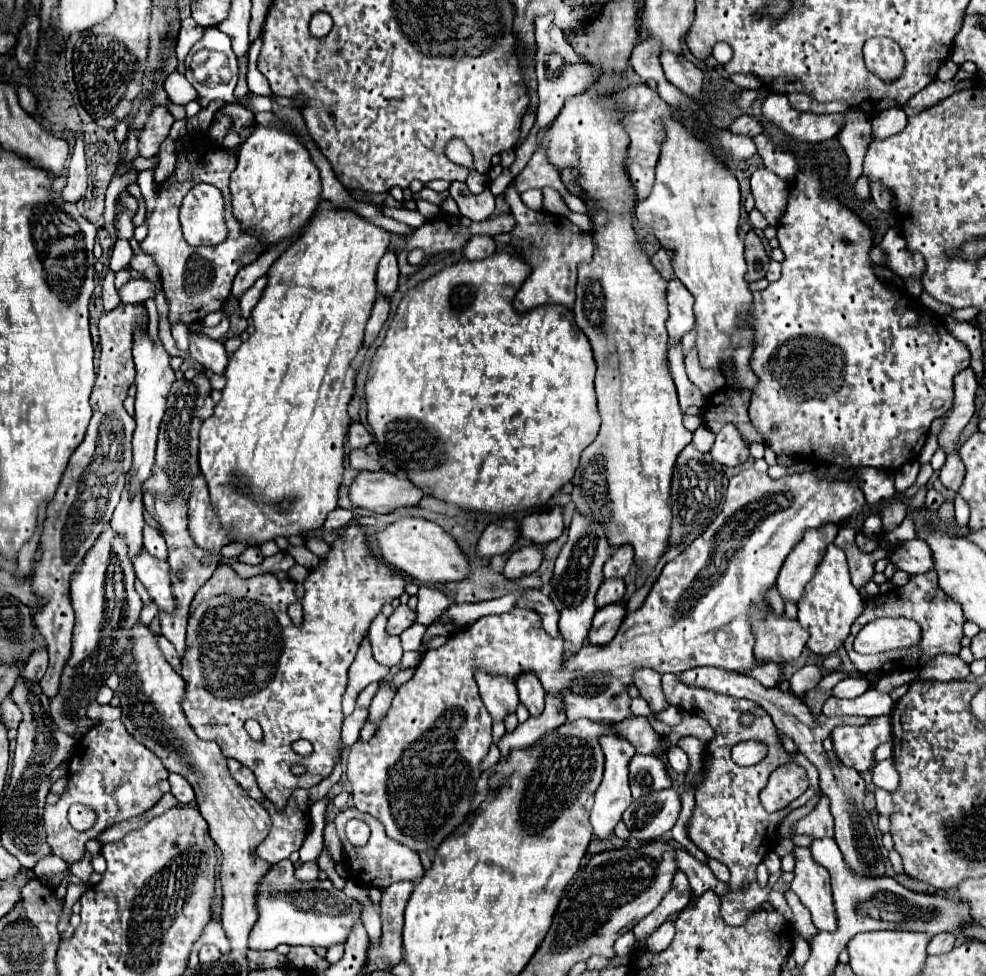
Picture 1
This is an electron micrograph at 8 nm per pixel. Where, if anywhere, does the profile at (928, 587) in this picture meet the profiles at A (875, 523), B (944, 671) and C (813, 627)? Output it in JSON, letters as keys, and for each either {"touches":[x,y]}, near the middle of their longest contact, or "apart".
{"A":"apart","B":{"touches":[938,654]},"C":{"touches":[852,622]}}

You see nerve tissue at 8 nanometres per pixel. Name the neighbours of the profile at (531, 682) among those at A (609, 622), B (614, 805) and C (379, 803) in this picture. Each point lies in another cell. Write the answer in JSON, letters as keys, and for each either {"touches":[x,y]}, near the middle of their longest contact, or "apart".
{"A":"apart","B":"apart","C":{"touches":[537,678]}}

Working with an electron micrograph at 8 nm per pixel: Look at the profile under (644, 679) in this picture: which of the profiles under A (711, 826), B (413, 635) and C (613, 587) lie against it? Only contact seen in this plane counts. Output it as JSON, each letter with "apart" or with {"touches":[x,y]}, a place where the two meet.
{"A":{"touches":[663,691]},"B":"apart","C":"apart"}

